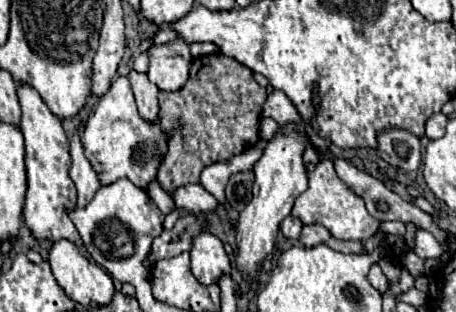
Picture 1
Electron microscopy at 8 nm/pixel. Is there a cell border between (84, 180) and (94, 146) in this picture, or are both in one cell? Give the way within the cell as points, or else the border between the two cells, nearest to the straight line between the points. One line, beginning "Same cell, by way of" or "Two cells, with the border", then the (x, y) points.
Two cells, with the border (82, 131), (81, 142), (85, 147), (85, 156), (87, 156), (87, 160), (93, 166), (93, 170), (99, 176), (102, 185)

